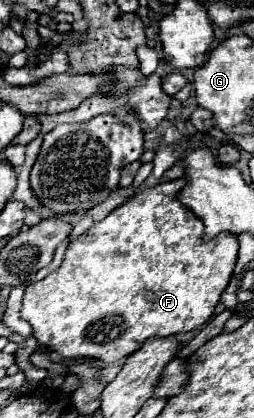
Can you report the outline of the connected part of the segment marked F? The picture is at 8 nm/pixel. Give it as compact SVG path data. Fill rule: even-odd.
M179 179L163 181L163 183L159 183L159 185L151 187L151 189L137 191L131 199L127 199L123 205L119 205L115 211L111 211L103 221L93 223L83 235L79 235L75 241L71 241L59 269L49 273L45 279L25 287L21 319L25 319L33 327L33 335L35 335L37 343L57 351L59 355L63 355L67 359L93 357L93 359L101 359L103 363L117 363L123 357L129 357L131 353L135 353L145 343L145 339L149 339L149 337L169 337L169 335L185 333L185 331L201 327L203 323L209 321L209 317L215 311L215 305L221 299L221 293L225 291L225 287L229 283L229 277L231 277L235 261L237 261L237 253L213 253L215 245L209 245L209 243L203 241L203 223L201 223L201 219L195 217L195 213L191 209L183 207L183 203L179 199L175 199L173 193L169 193L171 183L179 183Z

